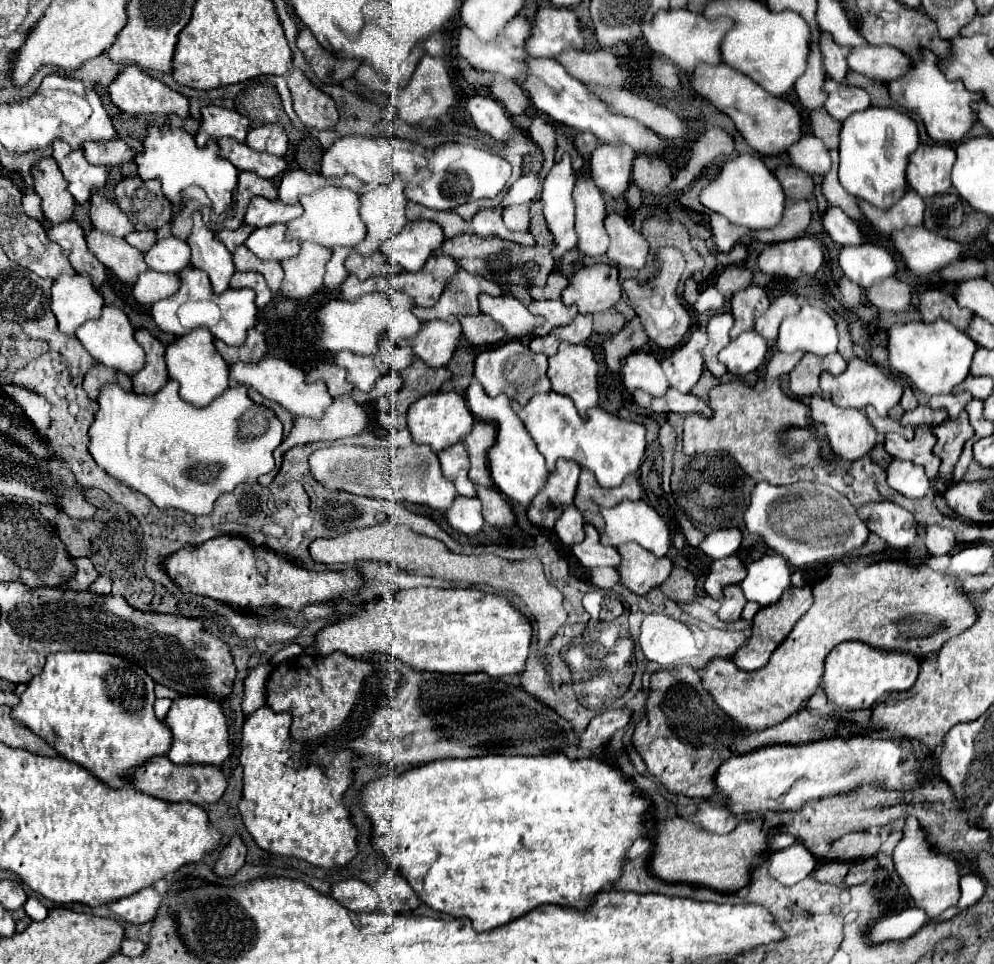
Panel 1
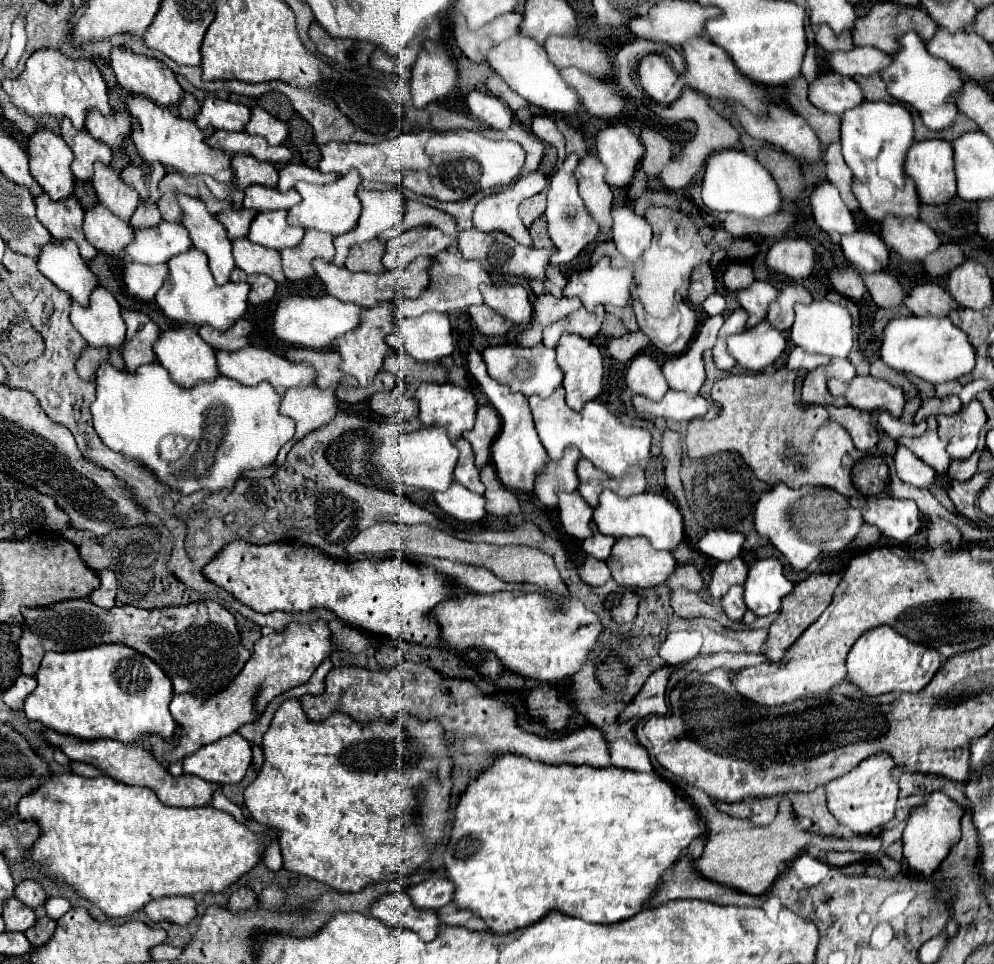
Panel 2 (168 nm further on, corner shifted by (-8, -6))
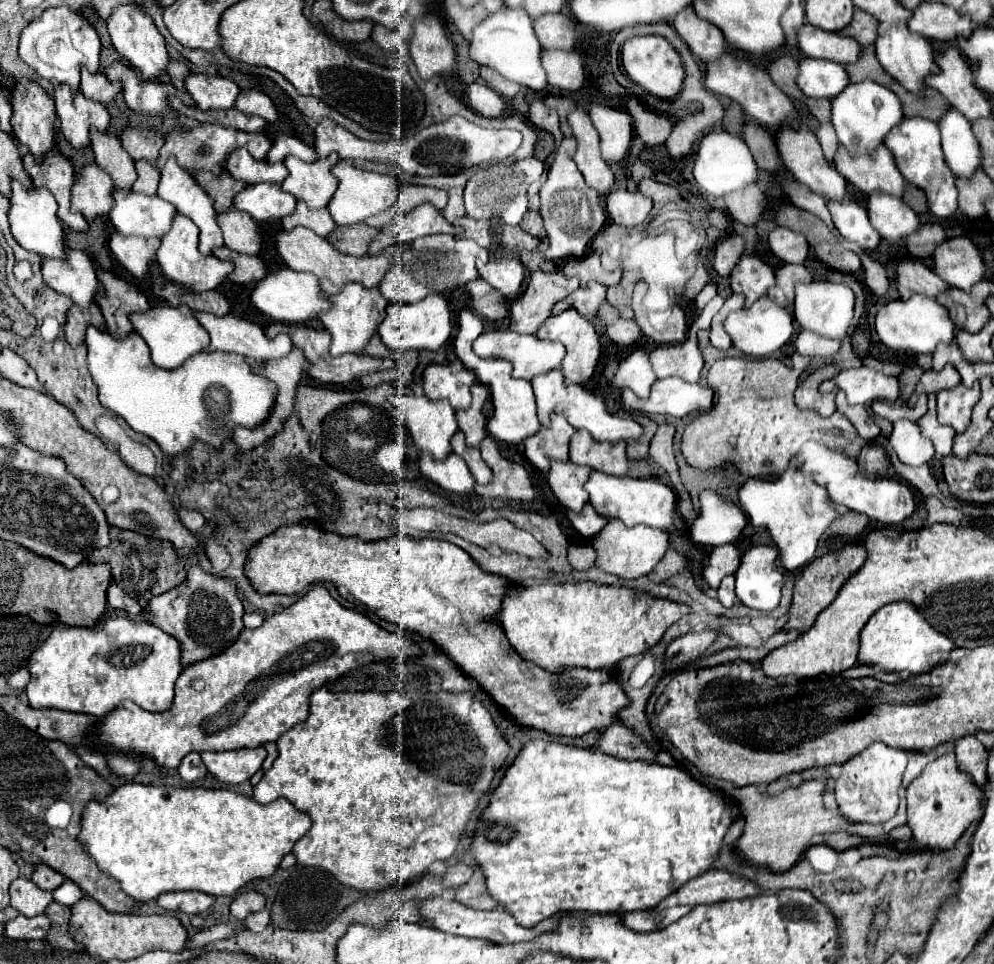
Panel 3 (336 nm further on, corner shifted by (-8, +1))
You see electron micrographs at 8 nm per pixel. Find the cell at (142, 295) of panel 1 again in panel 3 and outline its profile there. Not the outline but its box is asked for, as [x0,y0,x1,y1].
[111,231,159,279]

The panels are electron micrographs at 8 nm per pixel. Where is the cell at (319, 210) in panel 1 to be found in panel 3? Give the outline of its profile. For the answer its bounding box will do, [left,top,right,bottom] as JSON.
[281,153,339,209]

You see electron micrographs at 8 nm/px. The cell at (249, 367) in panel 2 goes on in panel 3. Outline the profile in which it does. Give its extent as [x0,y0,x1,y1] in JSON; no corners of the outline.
[195,313,293,361]

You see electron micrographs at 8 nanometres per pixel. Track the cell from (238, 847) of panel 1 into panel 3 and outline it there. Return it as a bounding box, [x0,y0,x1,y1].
[231,891,267,921]

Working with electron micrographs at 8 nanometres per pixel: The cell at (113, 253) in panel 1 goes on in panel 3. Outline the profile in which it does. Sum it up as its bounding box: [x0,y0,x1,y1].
[71,163,113,221]

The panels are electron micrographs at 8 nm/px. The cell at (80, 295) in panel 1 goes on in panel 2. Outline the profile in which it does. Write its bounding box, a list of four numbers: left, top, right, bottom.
[37,238,99,304]

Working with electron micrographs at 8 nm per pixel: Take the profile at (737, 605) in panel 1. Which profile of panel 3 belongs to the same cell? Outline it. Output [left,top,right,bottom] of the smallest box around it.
[717,575,737,607]

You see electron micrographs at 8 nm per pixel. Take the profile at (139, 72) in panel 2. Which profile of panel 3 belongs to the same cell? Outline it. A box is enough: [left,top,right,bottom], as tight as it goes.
[107,5,169,79]

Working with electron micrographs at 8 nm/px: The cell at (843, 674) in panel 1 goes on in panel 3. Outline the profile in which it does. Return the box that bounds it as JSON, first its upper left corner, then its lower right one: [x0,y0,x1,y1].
[859,601,953,675]

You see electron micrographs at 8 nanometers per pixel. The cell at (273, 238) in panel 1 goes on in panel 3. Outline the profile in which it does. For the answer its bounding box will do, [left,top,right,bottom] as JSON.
[235,185,297,225]

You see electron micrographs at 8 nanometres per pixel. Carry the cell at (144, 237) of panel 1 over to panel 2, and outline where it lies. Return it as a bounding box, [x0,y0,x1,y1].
[129,200,161,228]

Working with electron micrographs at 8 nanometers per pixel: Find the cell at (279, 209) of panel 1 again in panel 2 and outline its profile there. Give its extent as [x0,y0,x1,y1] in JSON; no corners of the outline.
[243,184,299,212]

